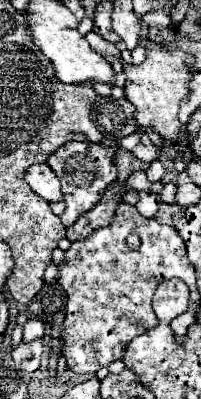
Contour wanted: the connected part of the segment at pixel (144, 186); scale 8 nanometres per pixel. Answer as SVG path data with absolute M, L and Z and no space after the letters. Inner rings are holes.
M138 172L138 174L134 174L134 176L128 180L128 186L134 188L134 190L138 190L138 192L146 190L146 192L156 192L156 194L160 194L164 184L162 184L162 182L160 182L160 184L152 184L152 182L148 182L148 178L146 178L144 172Z

